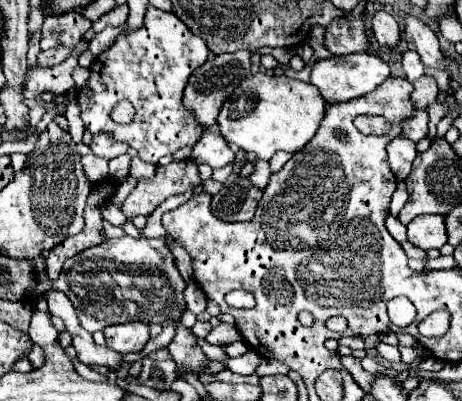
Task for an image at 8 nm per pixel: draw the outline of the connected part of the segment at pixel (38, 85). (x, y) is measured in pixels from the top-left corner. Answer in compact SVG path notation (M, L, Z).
M89 40L81 42L75 48L75 54L71 54L71 58L67 58L65 62L61 62L55 68L29 68L25 74L23 96L33 100L35 96L39 96L43 92L53 92L53 96L65 94L69 88L75 86L71 74L79 66L77 60L85 50L89 50Z

